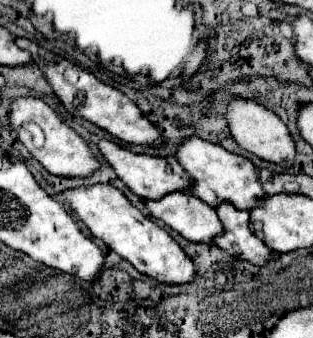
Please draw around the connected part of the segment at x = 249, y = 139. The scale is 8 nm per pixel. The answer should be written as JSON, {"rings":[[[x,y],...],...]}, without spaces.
{"rings":[[[237,98],[227,108],[227,120],[229,120],[229,130],[231,130],[233,138],[237,140],[237,144],[243,150],[247,150],[263,160],[275,162],[275,164],[283,162],[285,168],[295,164],[295,154],[297,154],[295,140],[293,140],[289,128],[283,124],[283,120],[275,112],[271,112],[269,108],[253,102],[253,100]]]}

